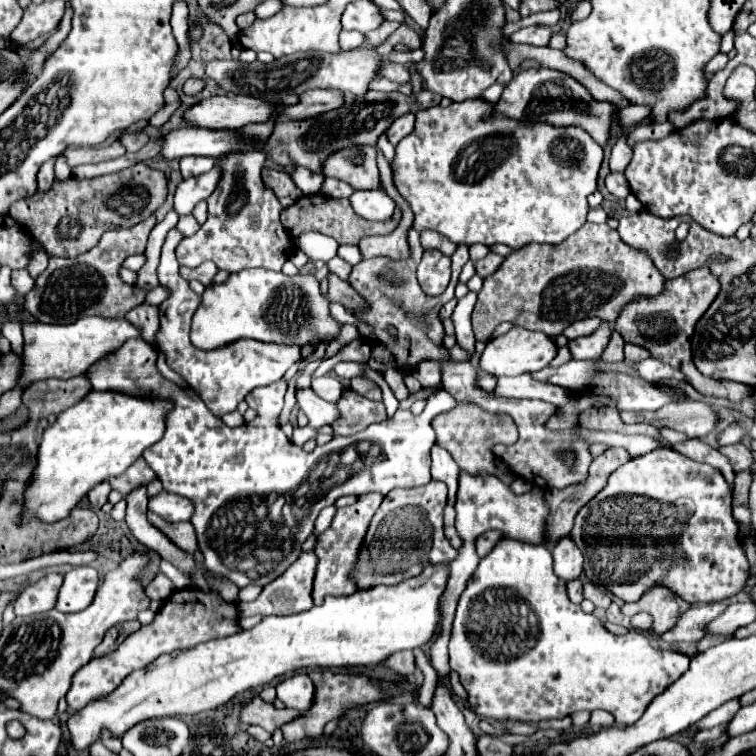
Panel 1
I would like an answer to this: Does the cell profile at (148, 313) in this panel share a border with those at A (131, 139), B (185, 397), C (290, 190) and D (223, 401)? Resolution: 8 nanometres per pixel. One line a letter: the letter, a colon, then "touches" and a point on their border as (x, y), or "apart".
A: apart
B: touches (146, 342)
C: apart
D: touches (159, 326)

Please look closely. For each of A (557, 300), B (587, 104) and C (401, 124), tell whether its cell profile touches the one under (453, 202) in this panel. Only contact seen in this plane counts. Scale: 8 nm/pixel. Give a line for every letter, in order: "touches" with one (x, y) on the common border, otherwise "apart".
A: touches (552, 243)
B: touches (547, 122)
C: touches (411, 131)

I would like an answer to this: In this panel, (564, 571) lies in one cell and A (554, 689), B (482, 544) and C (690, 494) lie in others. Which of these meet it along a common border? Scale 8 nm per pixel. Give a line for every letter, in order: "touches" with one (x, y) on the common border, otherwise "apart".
A: touches (552, 566)
B: apart
C: touches (580, 551)

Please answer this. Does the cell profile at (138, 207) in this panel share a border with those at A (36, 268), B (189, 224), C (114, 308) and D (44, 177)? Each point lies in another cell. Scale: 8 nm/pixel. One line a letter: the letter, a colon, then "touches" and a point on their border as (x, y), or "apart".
A: touches (42, 247)
B: apart
C: touches (99, 239)
D: touches (46, 189)

